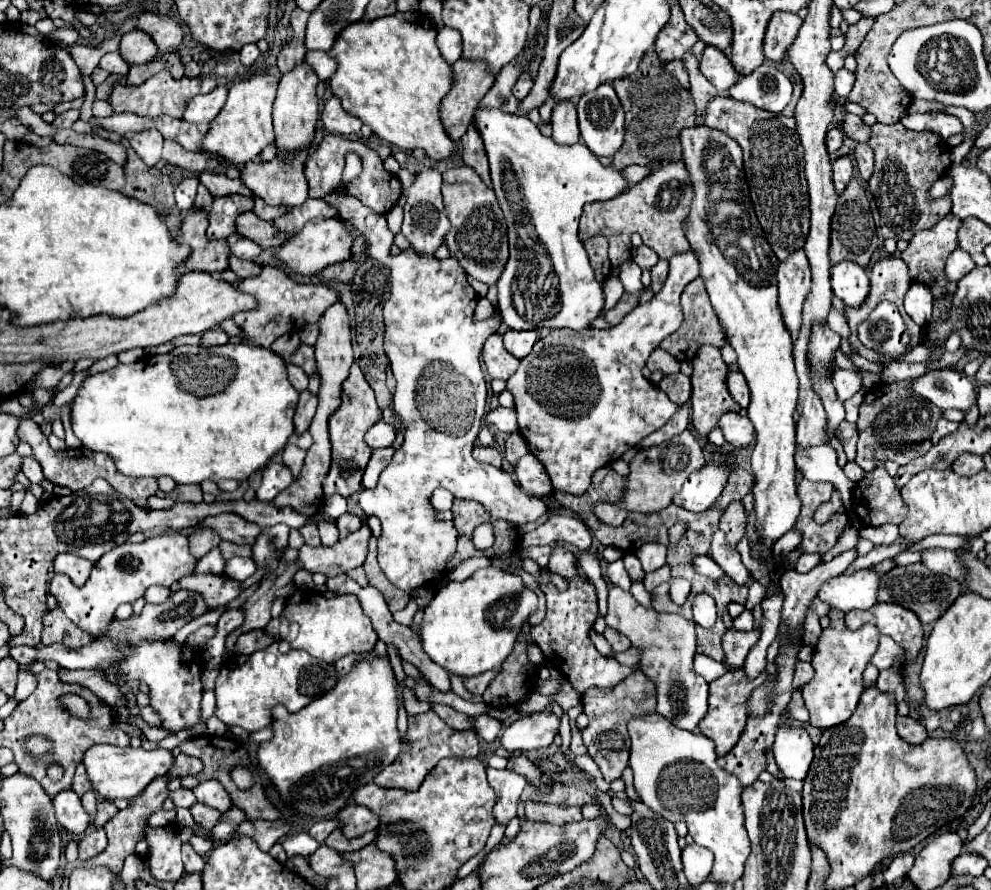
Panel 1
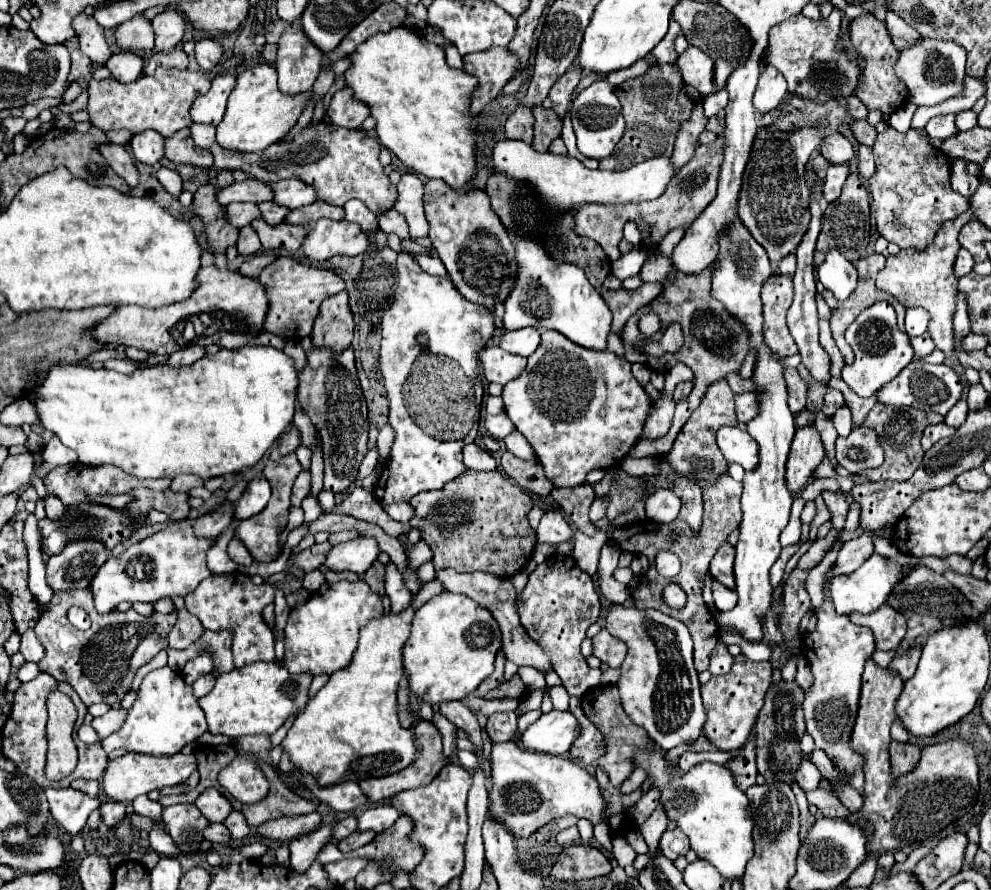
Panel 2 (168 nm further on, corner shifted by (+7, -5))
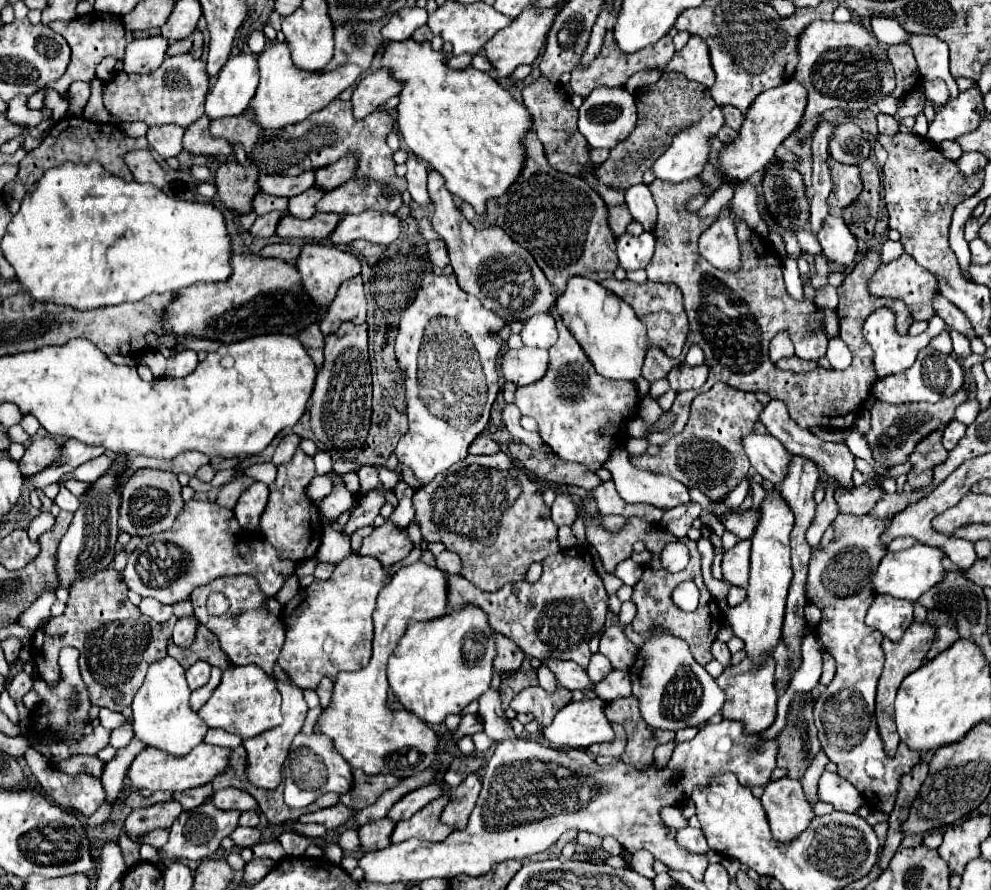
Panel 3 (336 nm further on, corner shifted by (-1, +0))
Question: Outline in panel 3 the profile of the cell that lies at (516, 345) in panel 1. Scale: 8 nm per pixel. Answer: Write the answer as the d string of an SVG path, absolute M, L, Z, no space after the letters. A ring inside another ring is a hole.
M534 315L532 319L528 319L524 323L520 337L522 337L524 345L528 345L528 347L550 349L558 339L554 317L552 315Z

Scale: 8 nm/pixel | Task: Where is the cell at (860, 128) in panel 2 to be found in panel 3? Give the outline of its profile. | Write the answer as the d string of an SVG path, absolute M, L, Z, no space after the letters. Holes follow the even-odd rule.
M878 115L878 131L880 133L884 133L884 135L894 135L894 133L898 133L898 129L900 129L900 123L892 117L892 115Z

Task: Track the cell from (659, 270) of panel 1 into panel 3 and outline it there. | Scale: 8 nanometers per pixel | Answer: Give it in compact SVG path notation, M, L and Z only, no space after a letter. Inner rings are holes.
M614 277L600 281L602 287L606 287L608 291L612 291L614 295L618 295L620 299L624 299L638 315L638 319L648 327L648 339L650 339L650 347L658 347L662 349L668 357L680 357L686 335L688 335L688 317L682 305L682 293L676 285L668 285L668 283L634 283L634 281L618 281Z

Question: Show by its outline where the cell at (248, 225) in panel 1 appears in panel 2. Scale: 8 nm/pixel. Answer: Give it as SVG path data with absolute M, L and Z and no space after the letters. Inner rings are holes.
M256 218L250 226L256 228L264 250L296 252L302 246L304 236L306 236L304 226L292 226L292 224L284 224L284 222L278 226L270 226L262 218Z

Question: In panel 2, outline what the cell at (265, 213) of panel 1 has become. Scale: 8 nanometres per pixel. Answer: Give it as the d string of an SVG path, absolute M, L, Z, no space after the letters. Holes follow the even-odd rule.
M264 202L264 204L260 204L258 208L260 208L260 212L262 212L262 218L264 218L268 224L280 224L280 222L284 220L284 216L290 212L290 210L282 208L282 206L274 204L274 202Z

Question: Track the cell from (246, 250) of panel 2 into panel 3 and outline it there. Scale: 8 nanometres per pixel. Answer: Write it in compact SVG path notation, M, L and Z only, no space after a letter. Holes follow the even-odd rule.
M272 211L272 213L268 213L268 215L260 215L260 217L254 221L250 233L252 233L254 237L264 237L264 239L272 237L272 235L276 233L276 225L280 223L280 219L282 219L284 215L286 215L286 213L282 213L282 211Z

